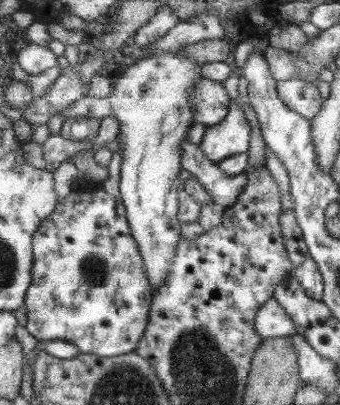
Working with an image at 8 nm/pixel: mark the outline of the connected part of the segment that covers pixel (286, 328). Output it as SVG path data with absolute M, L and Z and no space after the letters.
M273 298L268 300L256 316L256 331L263 339L281 338L297 334L295 321L288 312Z

